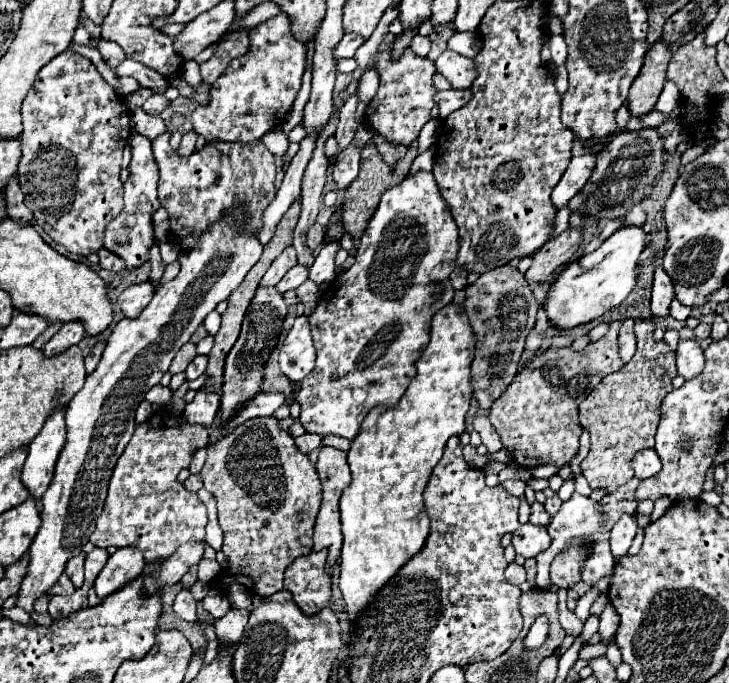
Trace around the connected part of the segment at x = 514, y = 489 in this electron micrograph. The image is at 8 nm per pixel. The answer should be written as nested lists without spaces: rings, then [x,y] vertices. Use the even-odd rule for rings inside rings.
[[[512,478],[501,483],[503,488],[510,494],[522,499],[525,496],[526,483],[520,478]]]

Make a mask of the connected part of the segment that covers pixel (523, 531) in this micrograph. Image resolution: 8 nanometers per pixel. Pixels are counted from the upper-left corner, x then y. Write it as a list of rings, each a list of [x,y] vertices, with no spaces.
[[[530,522],[520,526],[514,532],[514,538],[512,538],[512,544],[514,544],[516,552],[522,554],[524,558],[538,556],[540,552],[544,552],[550,546],[550,542],[552,540],[550,540],[546,528],[544,526],[532,526]]]

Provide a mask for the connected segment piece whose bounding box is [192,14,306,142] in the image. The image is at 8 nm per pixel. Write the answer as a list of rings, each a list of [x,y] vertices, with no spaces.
[[[278,14],[250,30],[250,50],[232,60],[224,74],[212,84],[210,104],[198,106],[192,114],[194,130],[210,140],[252,142],[268,130],[278,128],[302,84],[306,64],[306,46],[292,38],[290,20]]]

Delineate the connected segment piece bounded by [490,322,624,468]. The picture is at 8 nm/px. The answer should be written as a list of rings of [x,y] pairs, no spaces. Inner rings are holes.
[[[612,322],[610,330],[582,352],[574,352],[572,348],[538,350],[532,362],[518,372],[508,390],[492,404],[490,422],[518,466],[536,468],[548,462],[564,466],[578,454],[582,434],[578,422],[580,402],[604,376],[624,366],[618,354],[618,330],[620,322]]]

